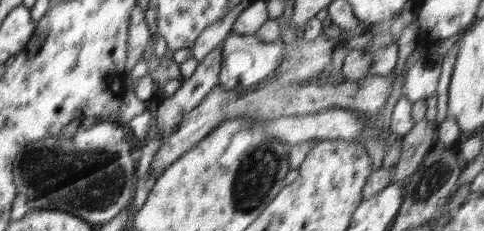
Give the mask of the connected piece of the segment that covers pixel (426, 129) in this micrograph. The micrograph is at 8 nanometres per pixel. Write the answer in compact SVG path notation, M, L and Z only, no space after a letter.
M426 117L413 125L413 128L403 136L399 162L394 170L393 180L403 184L425 158L431 148L437 144L436 124L429 124Z

